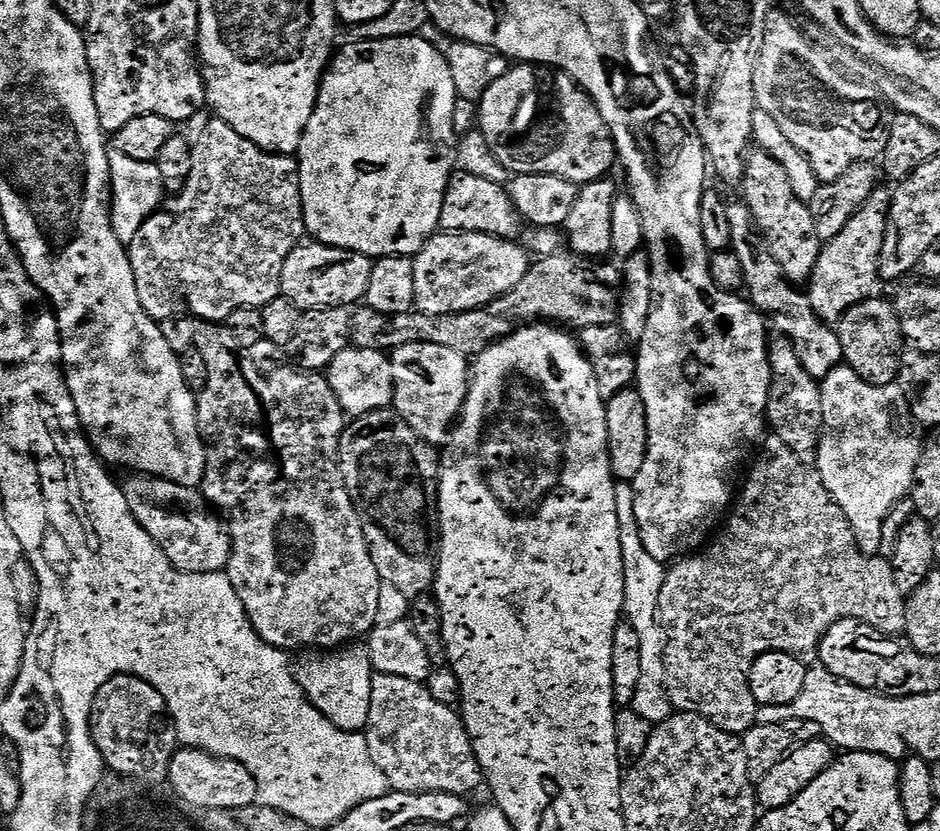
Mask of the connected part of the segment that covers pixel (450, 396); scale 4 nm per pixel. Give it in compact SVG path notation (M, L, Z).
M411 344L395 349L392 361L392 404L409 428L421 434L447 433L469 399L469 361L437 344Z

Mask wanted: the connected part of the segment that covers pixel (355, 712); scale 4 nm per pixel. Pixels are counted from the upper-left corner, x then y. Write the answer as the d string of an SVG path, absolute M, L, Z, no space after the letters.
M360 646L347 650L312 650L304 654L309 656L302 657L294 664L294 675L298 686L304 691L304 697L343 732L360 732L363 729L372 693L372 663L368 660L367 651L363 647L356 647Z

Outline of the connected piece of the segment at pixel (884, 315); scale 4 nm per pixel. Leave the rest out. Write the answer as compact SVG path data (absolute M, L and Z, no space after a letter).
M869 298L858 302L835 325L838 342L842 346L843 363L858 374L865 384L887 389L895 385L899 374L902 355L900 327L896 321L896 310L891 299L876 300Z

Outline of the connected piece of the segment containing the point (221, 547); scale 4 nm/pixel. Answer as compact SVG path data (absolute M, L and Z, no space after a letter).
M143 474L129 477L122 484L128 511L176 569L180 572L224 572L227 569L232 541L225 525L209 511L203 495L196 488L184 488L169 480Z

